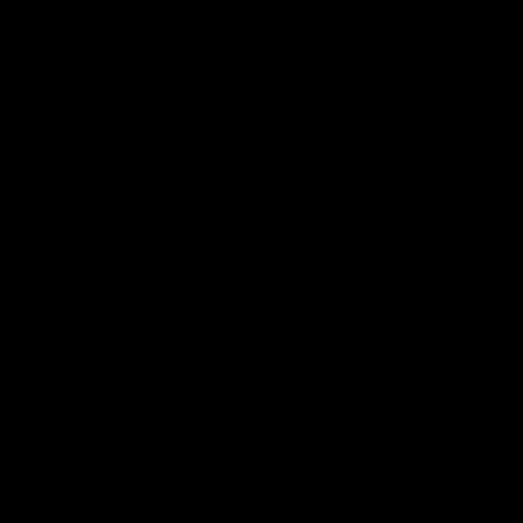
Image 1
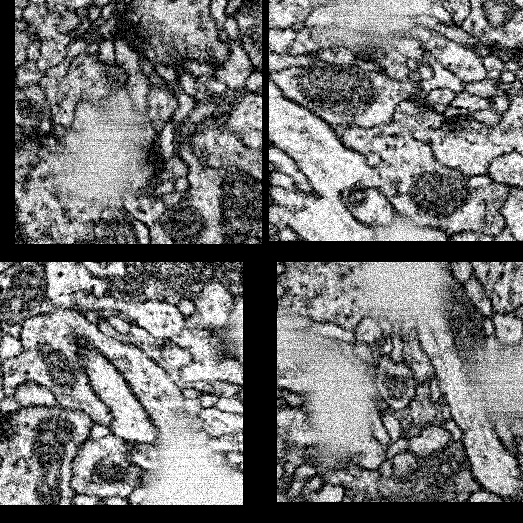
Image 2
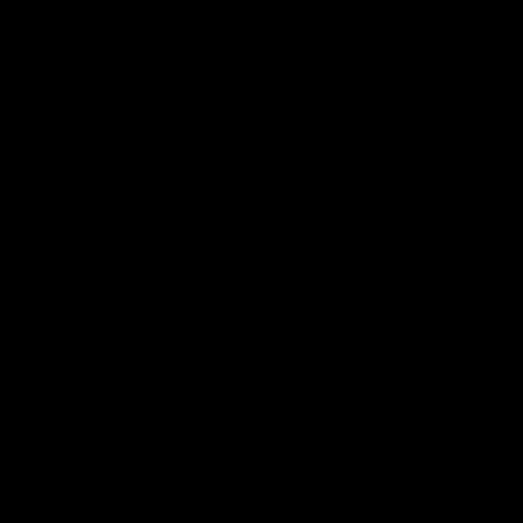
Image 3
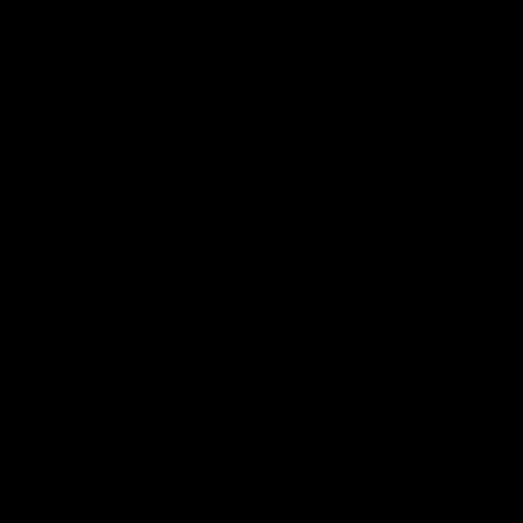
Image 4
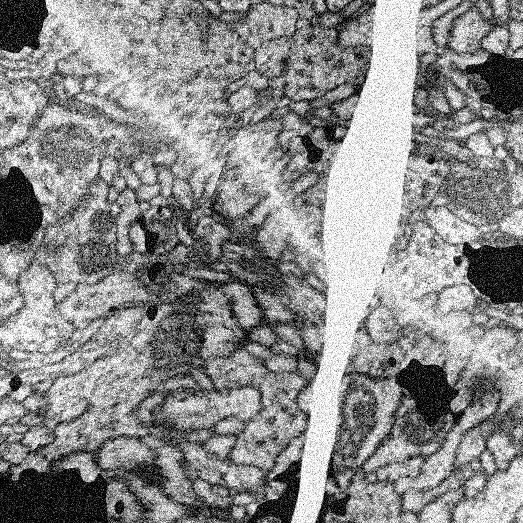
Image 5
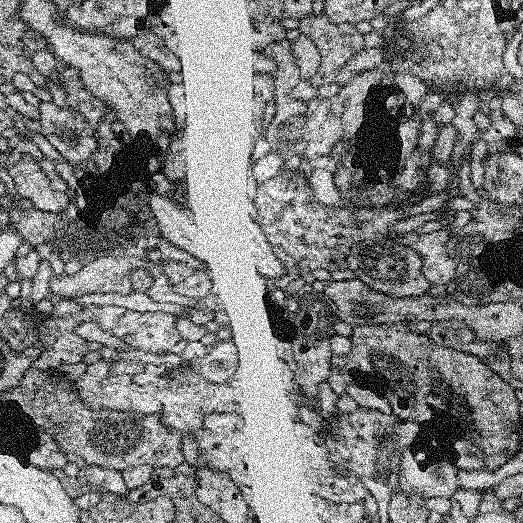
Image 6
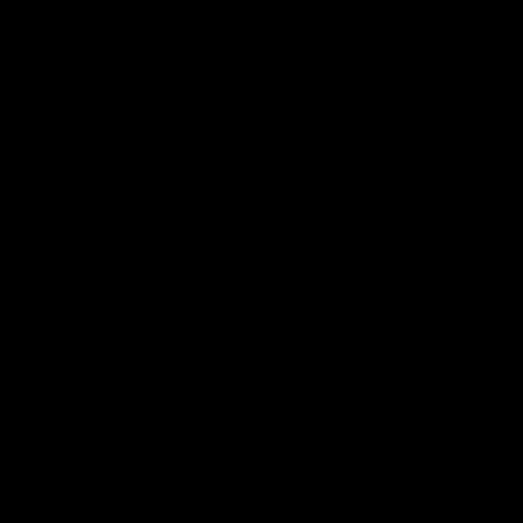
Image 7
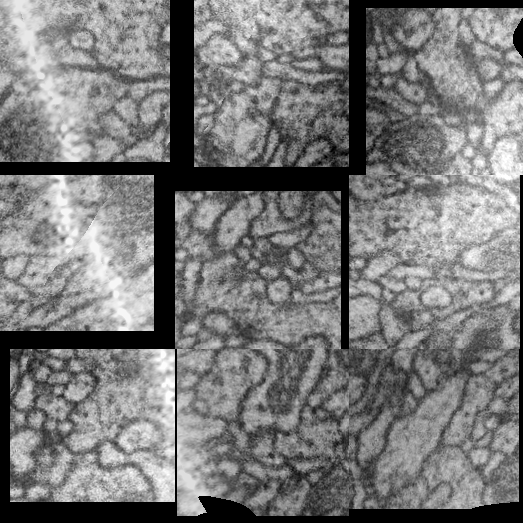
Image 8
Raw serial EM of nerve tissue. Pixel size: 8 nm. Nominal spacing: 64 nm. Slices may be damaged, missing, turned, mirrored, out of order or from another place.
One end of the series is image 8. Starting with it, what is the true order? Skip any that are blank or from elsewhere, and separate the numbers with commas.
8, 5, 6, 2

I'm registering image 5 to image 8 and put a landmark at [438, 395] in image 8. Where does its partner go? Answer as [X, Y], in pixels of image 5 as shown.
[511, 481]

